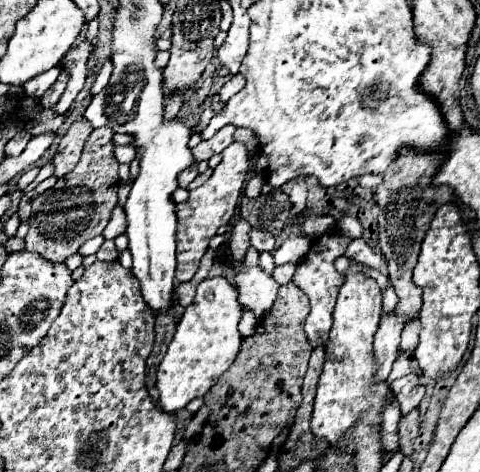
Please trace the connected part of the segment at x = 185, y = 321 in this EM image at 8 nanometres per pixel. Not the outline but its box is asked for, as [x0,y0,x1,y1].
[159,278,243,414]

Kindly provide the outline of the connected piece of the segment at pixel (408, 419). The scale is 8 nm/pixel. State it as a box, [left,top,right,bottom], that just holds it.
[399,408,419,456]

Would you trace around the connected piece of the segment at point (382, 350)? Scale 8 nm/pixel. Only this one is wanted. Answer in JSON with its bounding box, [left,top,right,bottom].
[377,312,407,380]

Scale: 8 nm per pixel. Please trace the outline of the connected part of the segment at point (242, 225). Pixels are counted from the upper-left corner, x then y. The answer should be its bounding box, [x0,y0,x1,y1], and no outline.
[229,220,251,262]

